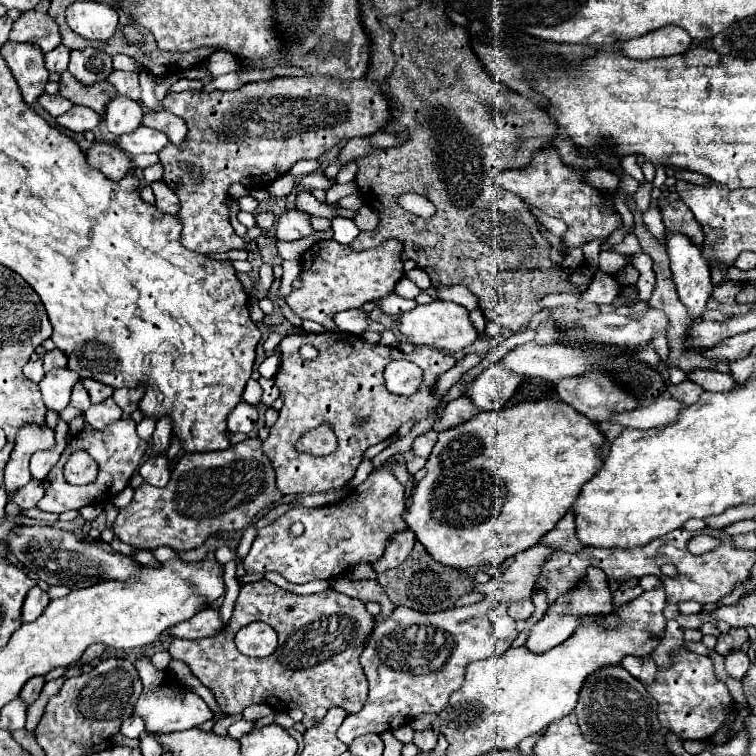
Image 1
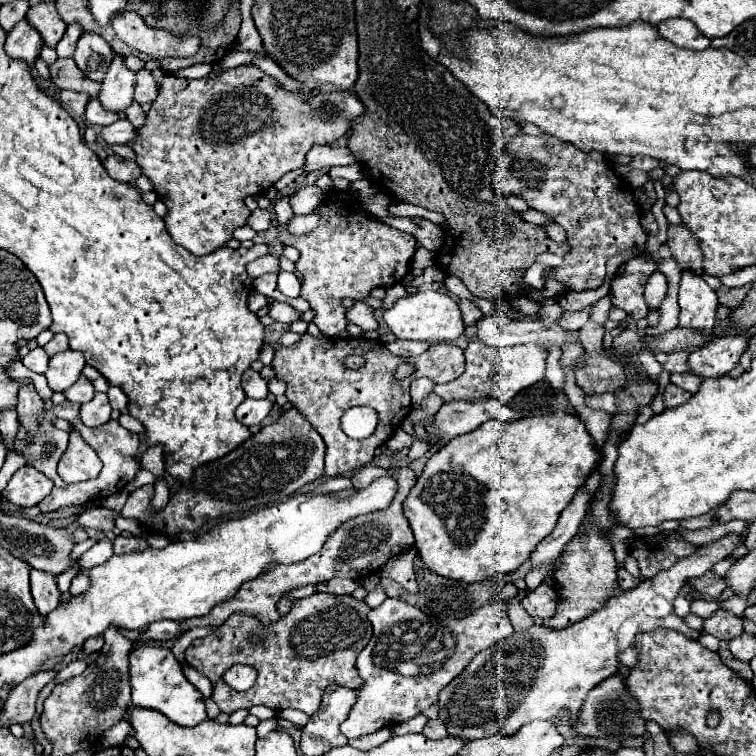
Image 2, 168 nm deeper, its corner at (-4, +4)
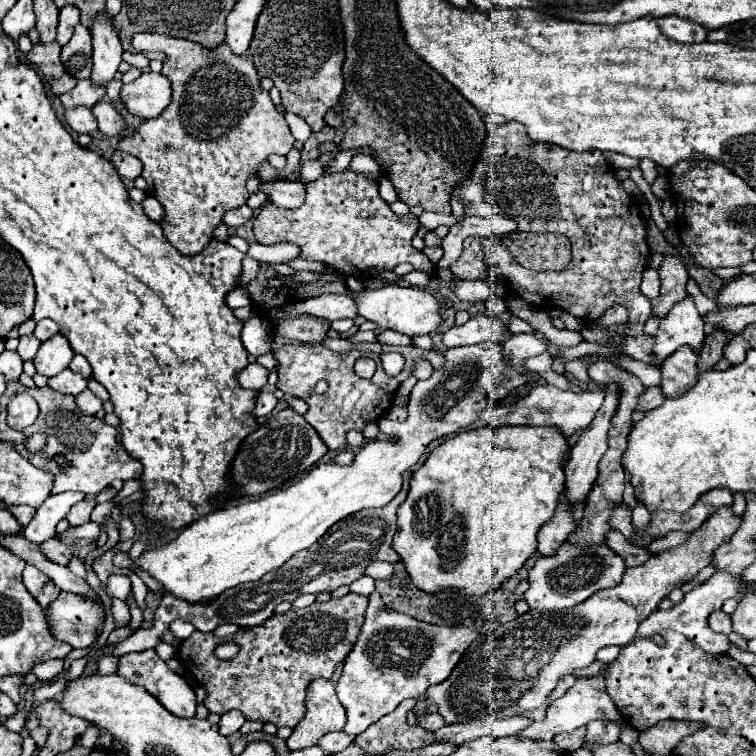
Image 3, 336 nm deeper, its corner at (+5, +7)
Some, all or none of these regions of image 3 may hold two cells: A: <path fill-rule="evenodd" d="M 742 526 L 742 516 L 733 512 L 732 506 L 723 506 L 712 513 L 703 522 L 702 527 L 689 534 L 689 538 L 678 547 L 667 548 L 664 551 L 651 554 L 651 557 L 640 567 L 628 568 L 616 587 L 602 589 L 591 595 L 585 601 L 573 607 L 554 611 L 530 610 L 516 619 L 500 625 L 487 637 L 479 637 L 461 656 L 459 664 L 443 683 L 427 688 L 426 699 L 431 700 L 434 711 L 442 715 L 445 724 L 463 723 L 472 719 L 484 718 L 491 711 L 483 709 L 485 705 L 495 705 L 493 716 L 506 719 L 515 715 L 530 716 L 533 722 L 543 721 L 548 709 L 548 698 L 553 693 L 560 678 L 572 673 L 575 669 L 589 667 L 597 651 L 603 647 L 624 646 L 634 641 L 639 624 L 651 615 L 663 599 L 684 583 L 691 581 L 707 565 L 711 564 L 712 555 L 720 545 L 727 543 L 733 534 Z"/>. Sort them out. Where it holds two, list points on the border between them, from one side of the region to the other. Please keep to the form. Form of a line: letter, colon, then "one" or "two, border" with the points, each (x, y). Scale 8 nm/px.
A: one

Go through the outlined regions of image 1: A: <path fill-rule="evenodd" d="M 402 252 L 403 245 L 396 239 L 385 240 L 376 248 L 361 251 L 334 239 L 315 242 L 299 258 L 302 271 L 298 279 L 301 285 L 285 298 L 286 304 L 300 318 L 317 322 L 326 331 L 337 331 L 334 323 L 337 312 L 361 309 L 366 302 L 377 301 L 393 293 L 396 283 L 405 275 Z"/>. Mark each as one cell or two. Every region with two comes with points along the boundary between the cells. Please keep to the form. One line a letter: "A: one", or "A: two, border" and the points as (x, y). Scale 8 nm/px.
A: one

